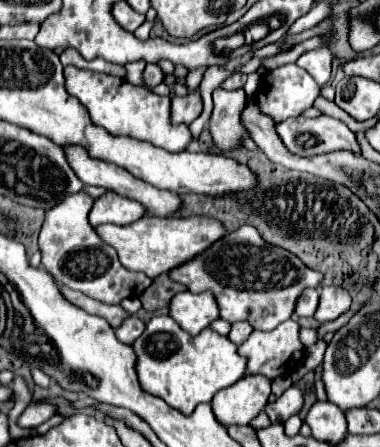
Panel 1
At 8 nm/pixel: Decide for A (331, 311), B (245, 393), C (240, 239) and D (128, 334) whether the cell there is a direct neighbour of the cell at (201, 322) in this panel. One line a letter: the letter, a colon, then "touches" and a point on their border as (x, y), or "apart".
A: apart
B: apart
C: touches (212, 295)
D: apart

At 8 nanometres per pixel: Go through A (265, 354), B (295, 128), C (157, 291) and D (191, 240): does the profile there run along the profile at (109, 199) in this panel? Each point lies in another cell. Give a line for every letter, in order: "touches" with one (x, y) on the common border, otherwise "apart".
A: apart
B: apart
C: apart
D: touches (120, 224)

